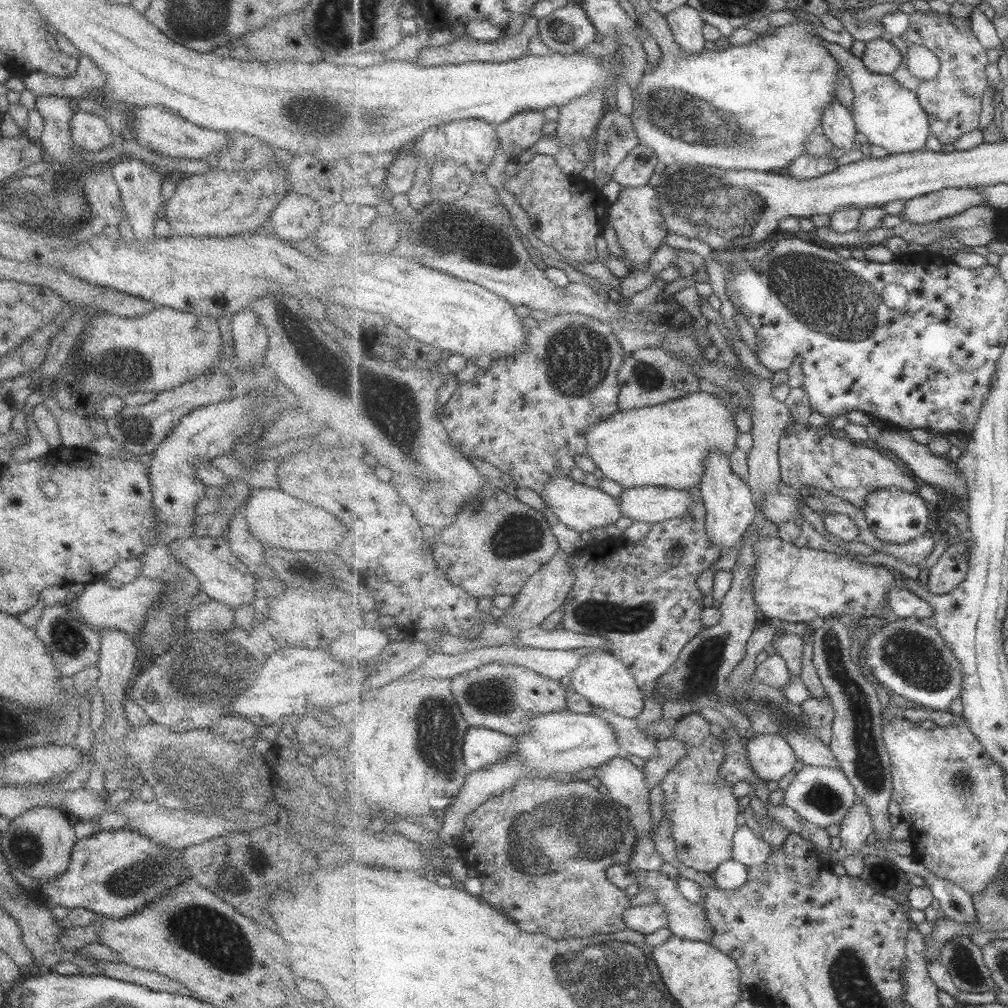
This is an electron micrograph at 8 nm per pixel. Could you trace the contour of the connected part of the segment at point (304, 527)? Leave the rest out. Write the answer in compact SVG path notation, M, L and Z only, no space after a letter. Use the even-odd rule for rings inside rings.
M280 489L253 490L247 500L244 515L249 533L264 546L311 548L311 552L321 554L319 550L333 550L347 536L347 530L335 520L335 516L327 516L321 508L293 498Z

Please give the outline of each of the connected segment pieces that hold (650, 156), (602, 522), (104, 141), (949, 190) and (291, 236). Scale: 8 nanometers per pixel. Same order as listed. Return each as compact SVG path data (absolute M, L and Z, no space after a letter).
M639 144L615 169L612 178L627 188L647 186L651 176L655 174L655 166L659 161L657 153L651 147Z
M558 477L551 481L548 490L541 495L541 498L561 523L578 533L605 528L624 517L620 498L613 498L598 487L577 484L569 477Z
M78 109L73 112L70 121L70 136L71 141L78 148L88 150L92 154L111 144L117 145L114 142L116 139L111 138L111 133L104 118L90 111Z
M947 187L906 201L906 206L900 215L903 218L902 222L924 225L957 216L965 210L986 204L985 196L975 188Z
M286 194L276 205L267 225L279 240L300 240L311 236L321 224L319 206L309 196Z

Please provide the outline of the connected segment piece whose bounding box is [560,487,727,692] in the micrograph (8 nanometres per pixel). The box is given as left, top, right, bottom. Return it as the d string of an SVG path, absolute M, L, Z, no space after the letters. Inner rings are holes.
M699 487L689 488L696 504L683 516L675 517L664 522L652 524L649 535L640 542L619 542L620 537L609 537L606 540L587 545L587 552L573 554L569 563L573 565L573 573L577 582L573 584L571 592L560 609L563 613L563 628L579 634L603 636L609 640L609 652L615 654L634 673L637 685L642 690L655 688L655 682L669 672L677 662L679 654L686 644L691 642L705 627L702 621L705 606L703 606L703 592L697 586L697 578L703 570L711 568L727 550L714 546L707 535L707 510L702 492ZM611 540L615 540L621 550L611 550Z

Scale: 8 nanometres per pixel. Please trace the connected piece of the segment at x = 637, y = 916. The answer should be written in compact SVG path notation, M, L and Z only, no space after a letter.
M661 903L641 904L627 908L625 923L627 923L627 928L648 935L657 932L659 928L668 928L669 915L667 915L667 911L665 911L665 907Z

